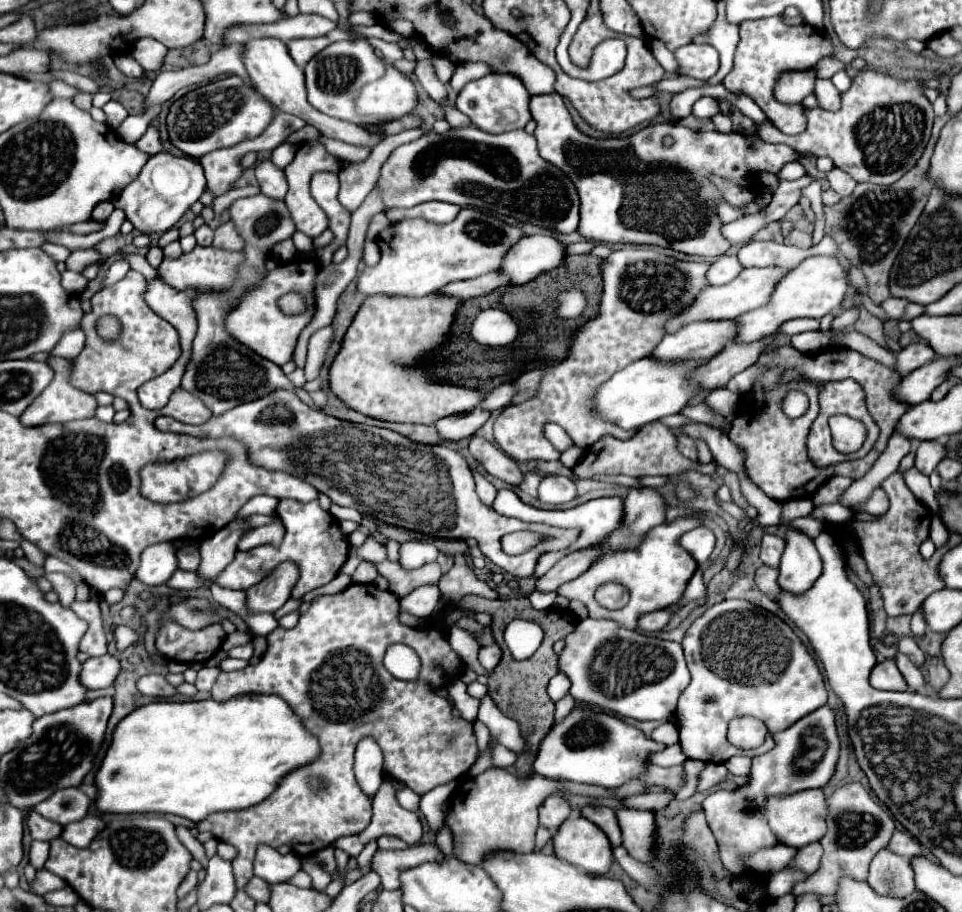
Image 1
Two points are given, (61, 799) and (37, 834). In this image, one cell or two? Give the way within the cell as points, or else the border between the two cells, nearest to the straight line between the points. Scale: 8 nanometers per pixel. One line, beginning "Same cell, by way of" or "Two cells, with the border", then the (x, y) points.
Two cells, with the border (33, 811), (35, 811), (35, 813), (40, 814), (40, 816), (43, 816), (44, 818), (51, 820), (52, 822), (57, 822), (59, 825), (65, 827)

